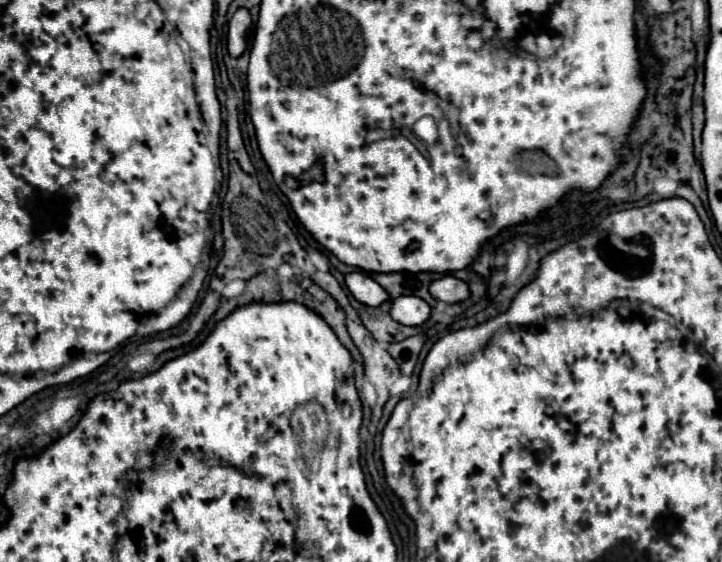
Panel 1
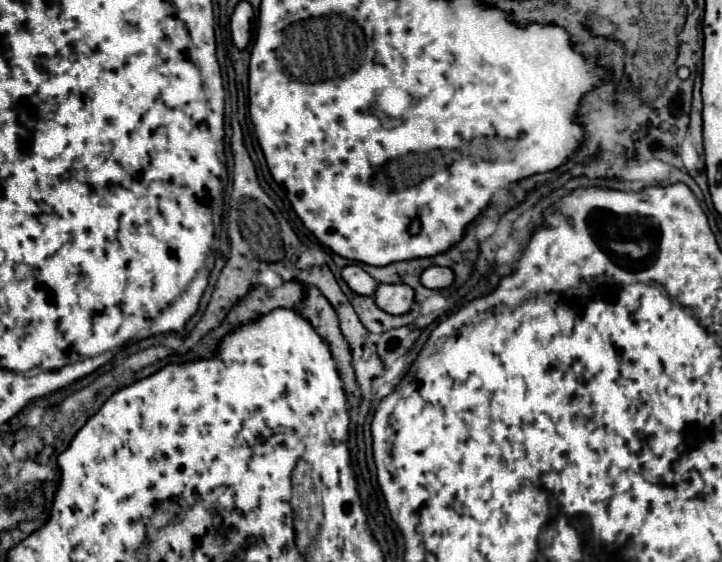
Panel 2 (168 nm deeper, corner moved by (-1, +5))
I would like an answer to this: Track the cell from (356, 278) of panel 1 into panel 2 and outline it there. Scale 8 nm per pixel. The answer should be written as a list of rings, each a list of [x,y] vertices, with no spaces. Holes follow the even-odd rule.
[[[359,265],[343,267],[341,277],[359,295],[373,295],[375,289],[377,289],[377,281],[369,273],[365,273]]]

